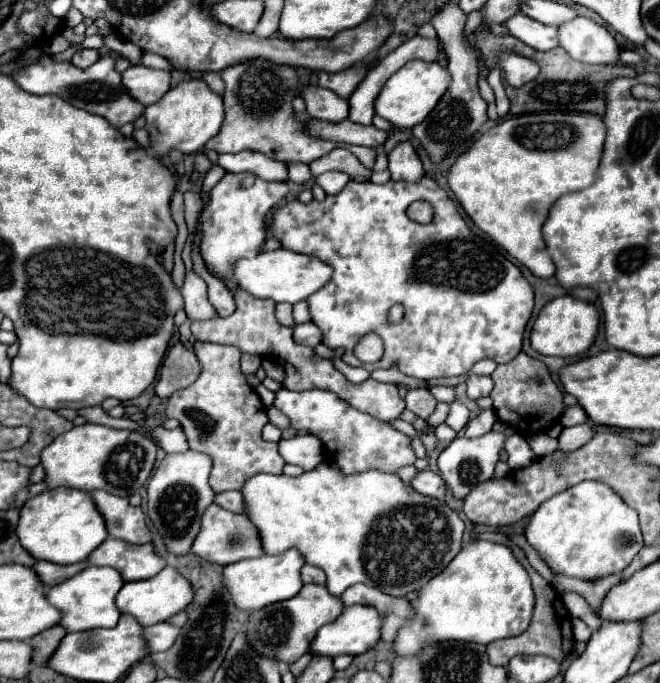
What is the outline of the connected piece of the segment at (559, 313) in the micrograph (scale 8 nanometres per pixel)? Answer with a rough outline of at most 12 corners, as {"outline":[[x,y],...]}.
{"outline":[[573,296],[539,312],[531,346],[573,358],[591,348],[599,312]]}

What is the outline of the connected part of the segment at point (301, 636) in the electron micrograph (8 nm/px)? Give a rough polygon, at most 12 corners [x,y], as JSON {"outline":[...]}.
{"outline":[[327,586],[251,614],[245,632],[259,654],[289,664],[307,654],[343,600]]}

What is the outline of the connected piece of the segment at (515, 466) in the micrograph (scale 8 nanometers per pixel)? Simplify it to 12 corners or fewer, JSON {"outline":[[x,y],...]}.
{"outline":[[519,434],[507,438],[509,468],[521,470],[535,462],[527,440]]}

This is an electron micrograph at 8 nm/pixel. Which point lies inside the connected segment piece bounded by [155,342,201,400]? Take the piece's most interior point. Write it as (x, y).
(180, 367)

